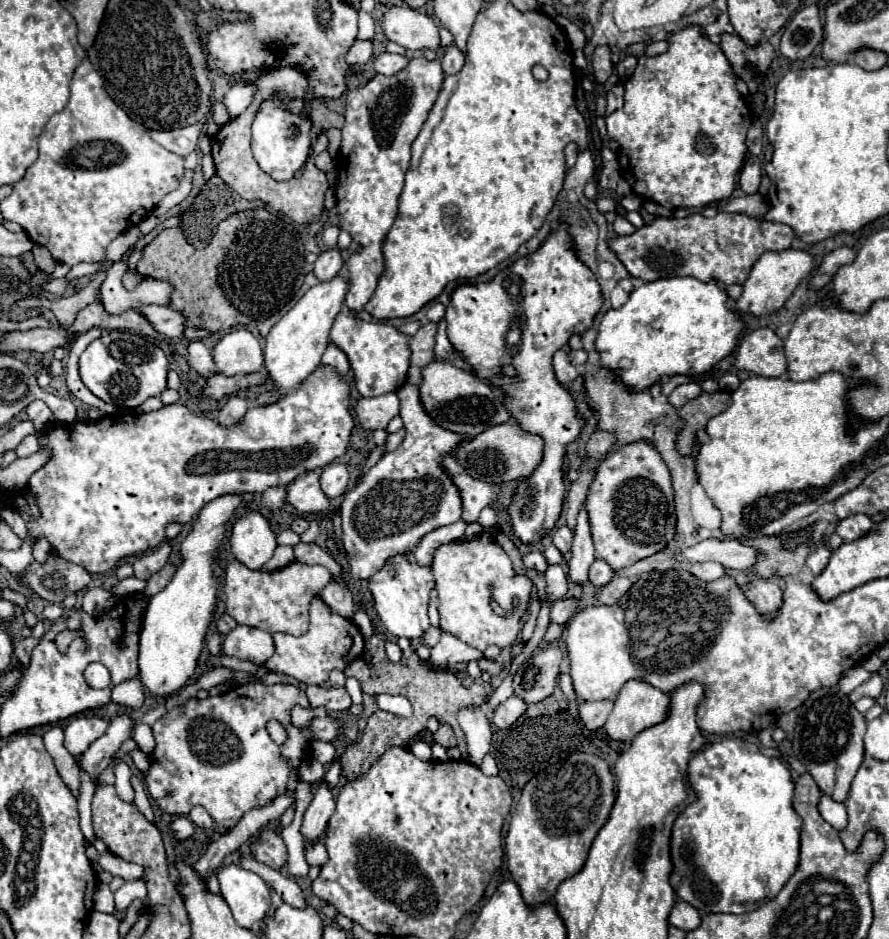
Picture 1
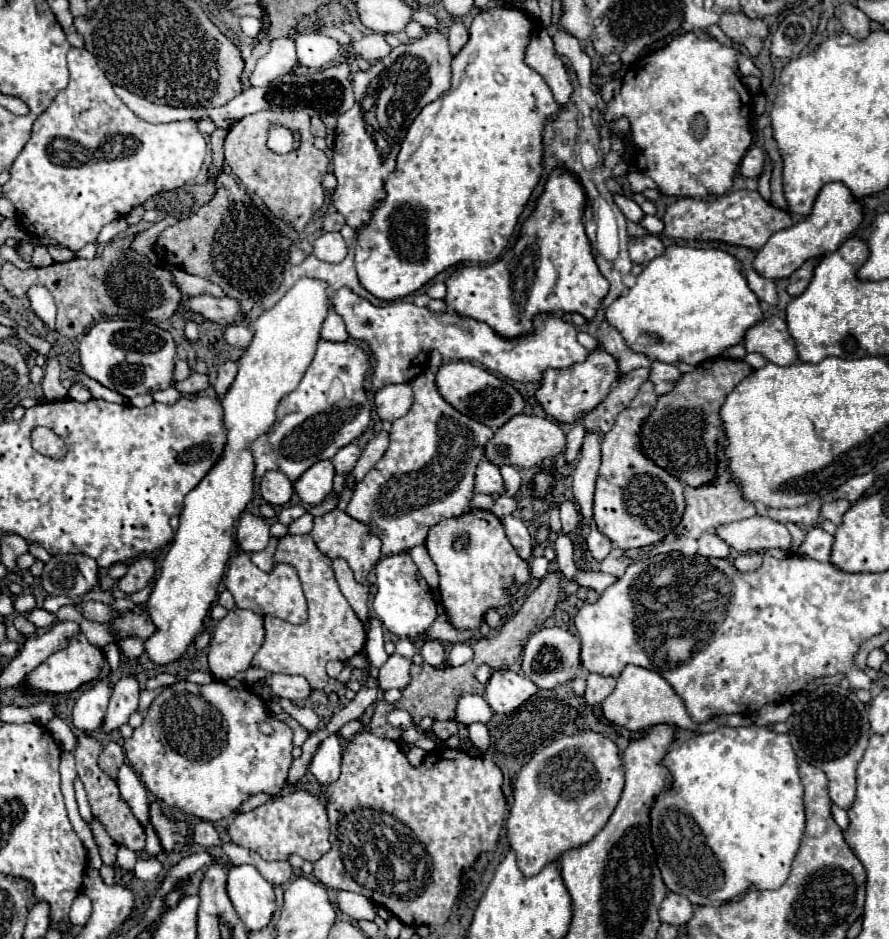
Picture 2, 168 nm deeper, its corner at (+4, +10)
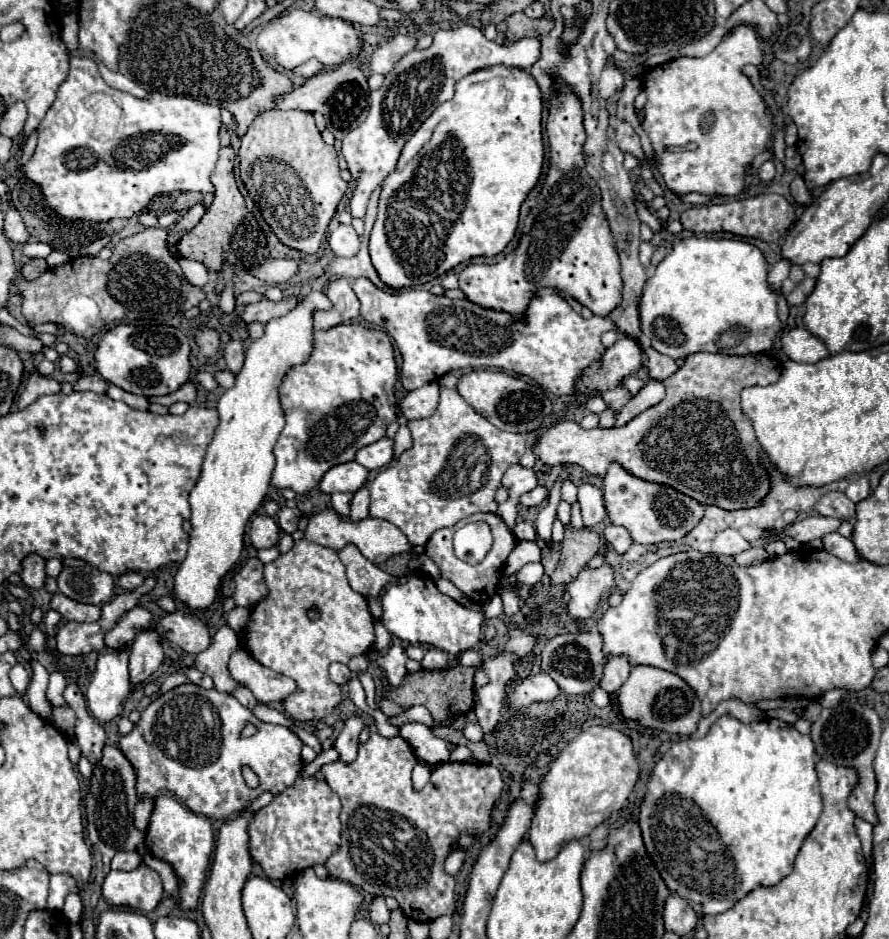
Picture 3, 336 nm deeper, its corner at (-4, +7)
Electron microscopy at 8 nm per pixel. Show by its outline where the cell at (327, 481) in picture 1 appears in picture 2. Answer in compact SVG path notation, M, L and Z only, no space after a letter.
M349 444L345 448L341 448L335 458L333 458L333 464L335 464L335 470L337 470L337 476L335 476L335 484L333 484L333 494L339 496L341 494L341 488L343 488L343 474L345 472L351 472L355 462L359 460L359 456L363 454L363 450L357 446L357 444Z

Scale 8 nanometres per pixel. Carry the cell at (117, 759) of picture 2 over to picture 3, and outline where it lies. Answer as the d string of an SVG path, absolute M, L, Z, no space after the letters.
M107 745L103 749L103 759L95 765L89 795L87 795L87 835L91 841L93 857L95 857L95 877L101 883L103 877L111 871L109 863L119 851L133 851L145 835L133 827L133 807L137 803L137 773L129 759L123 755L119 747Z

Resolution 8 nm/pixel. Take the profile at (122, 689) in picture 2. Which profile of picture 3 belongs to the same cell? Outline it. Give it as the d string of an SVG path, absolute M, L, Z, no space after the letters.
M145 631L135 637L129 651L129 679L133 687L141 687L163 663L161 637L155 631Z

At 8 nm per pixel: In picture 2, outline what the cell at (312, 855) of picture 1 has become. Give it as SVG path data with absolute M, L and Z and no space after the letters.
M293 790L291 794L279 796L251 812L237 814L229 826L231 842L249 850L255 850L263 860L287 860L291 854L303 860L317 862L329 852L329 820L325 804L319 796L309 790Z

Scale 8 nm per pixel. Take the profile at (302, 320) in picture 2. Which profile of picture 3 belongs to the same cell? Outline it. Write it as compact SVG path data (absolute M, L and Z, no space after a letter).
M323 291L299 297L297 307L287 315L265 323L265 333L245 351L245 365L237 375L235 387L227 389L219 403L219 427L207 449L201 477L189 493L191 525L189 551L173 577L173 595L189 609L205 611L213 605L221 577L237 563L243 549L243 535L249 517L263 503L271 471L275 467L273 445L285 427L279 401L283 377L297 365L307 363L313 353L313 313L329 311L331 301Z

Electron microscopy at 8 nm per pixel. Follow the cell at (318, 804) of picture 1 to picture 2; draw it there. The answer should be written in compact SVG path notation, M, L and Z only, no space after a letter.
M331 734L329 738L323 740L309 766L309 770L319 780L321 786L327 786L339 778L341 756L343 756L343 748L339 742L339 734Z

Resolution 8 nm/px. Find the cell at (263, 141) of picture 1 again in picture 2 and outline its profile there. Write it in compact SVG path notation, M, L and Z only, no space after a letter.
M271 128L269 130L269 148L279 152L279 154L285 154L293 148L293 136L287 128Z

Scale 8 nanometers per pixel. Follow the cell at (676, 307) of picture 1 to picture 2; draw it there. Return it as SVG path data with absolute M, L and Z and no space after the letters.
M683 244L667 246L665 252L653 258L637 276L635 286L607 308L609 324L623 334L631 350L643 352L651 360L669 364L687 362L691 366L697 366L713 356L721 356L727 348L739 344L745 332L761 318L763 312L759 298L747 286L741 262L733 254L719 248L695 248Z

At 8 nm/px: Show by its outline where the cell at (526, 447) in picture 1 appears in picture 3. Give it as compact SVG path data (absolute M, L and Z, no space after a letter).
M695 353L685 359L685 365L679 367L671 379L665 379L663 385L667 395L655 407L649 407L641 415L637 415L631 423L619 429L581 429L575 421L561 421L547 431L543 431L535 445L533 453L543 461L543 465L581 465L593 475L605 475L609 463L619 463L633 475L647 479L651 483L665 483L675 487L677 491L693 497L703 505L717 505L727 511L755 507L769 491L767 471L759 465L759 445L755 443L755 433L751 431L751 423L743 419L739 407L739 393L751 385L771 385L775 383L777 371L781 375L781 363L777 369L777 361L769 355L745 355L745 357L729 357L729 355L711 355L711 353Z

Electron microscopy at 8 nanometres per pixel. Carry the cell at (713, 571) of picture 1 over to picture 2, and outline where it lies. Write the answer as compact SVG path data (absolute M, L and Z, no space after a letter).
M709 530L699 538L699 554L707 558L727 558L731 556L731 546L713 530Z

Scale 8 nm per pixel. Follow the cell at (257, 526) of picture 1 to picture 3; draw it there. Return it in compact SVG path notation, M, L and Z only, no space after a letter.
M257 515L249 525L249 537L255 549L269 549L279 541L279 527L269 515Z

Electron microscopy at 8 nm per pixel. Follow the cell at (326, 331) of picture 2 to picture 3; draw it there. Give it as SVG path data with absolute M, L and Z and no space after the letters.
M331 279L327 285L327 297L333 303L333 309L315 313L315 329L327 331L331 327L351 323L359 315L359 299L355 299L347 279Z

